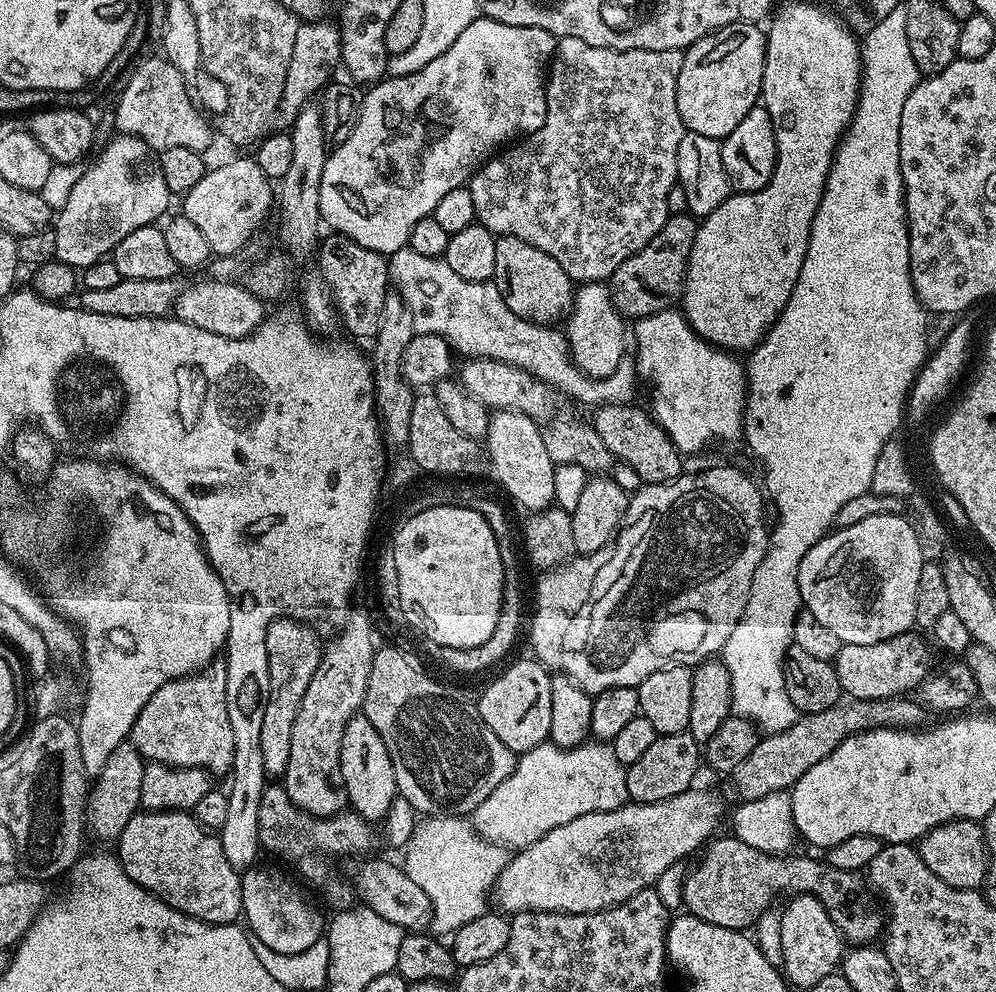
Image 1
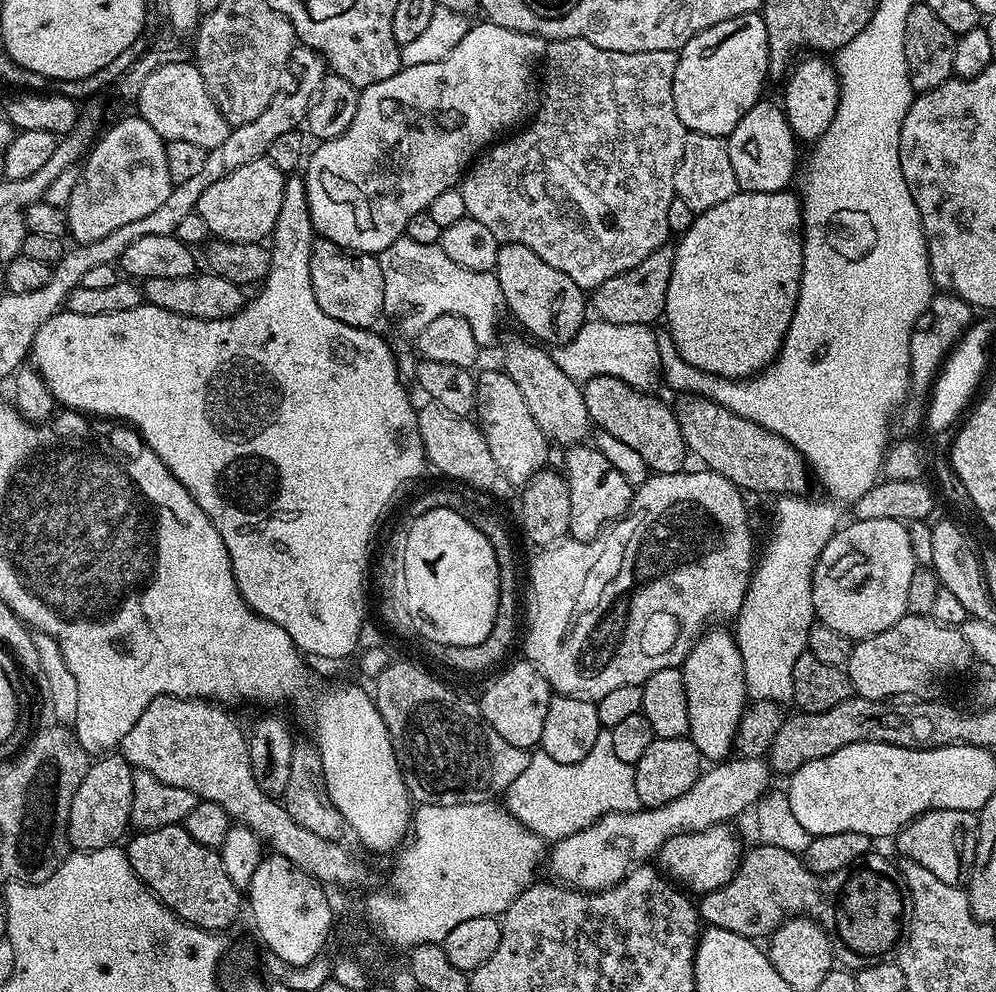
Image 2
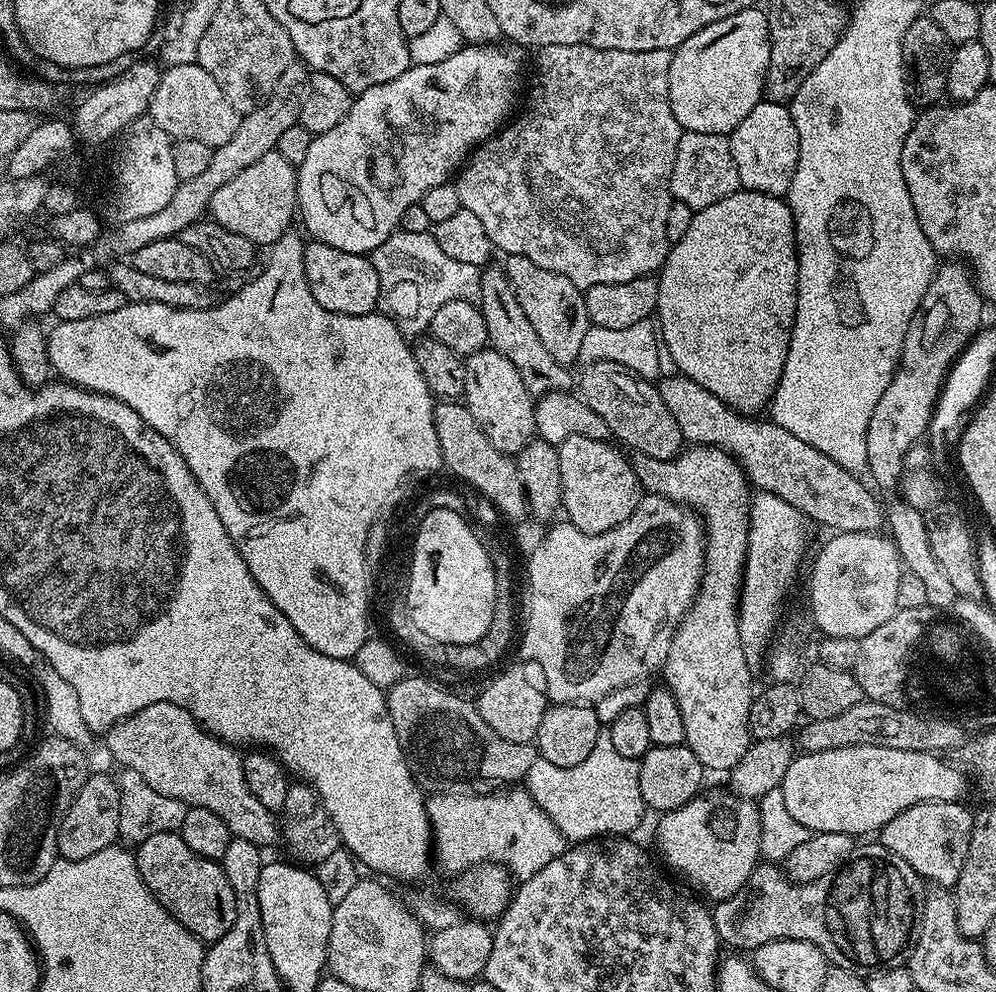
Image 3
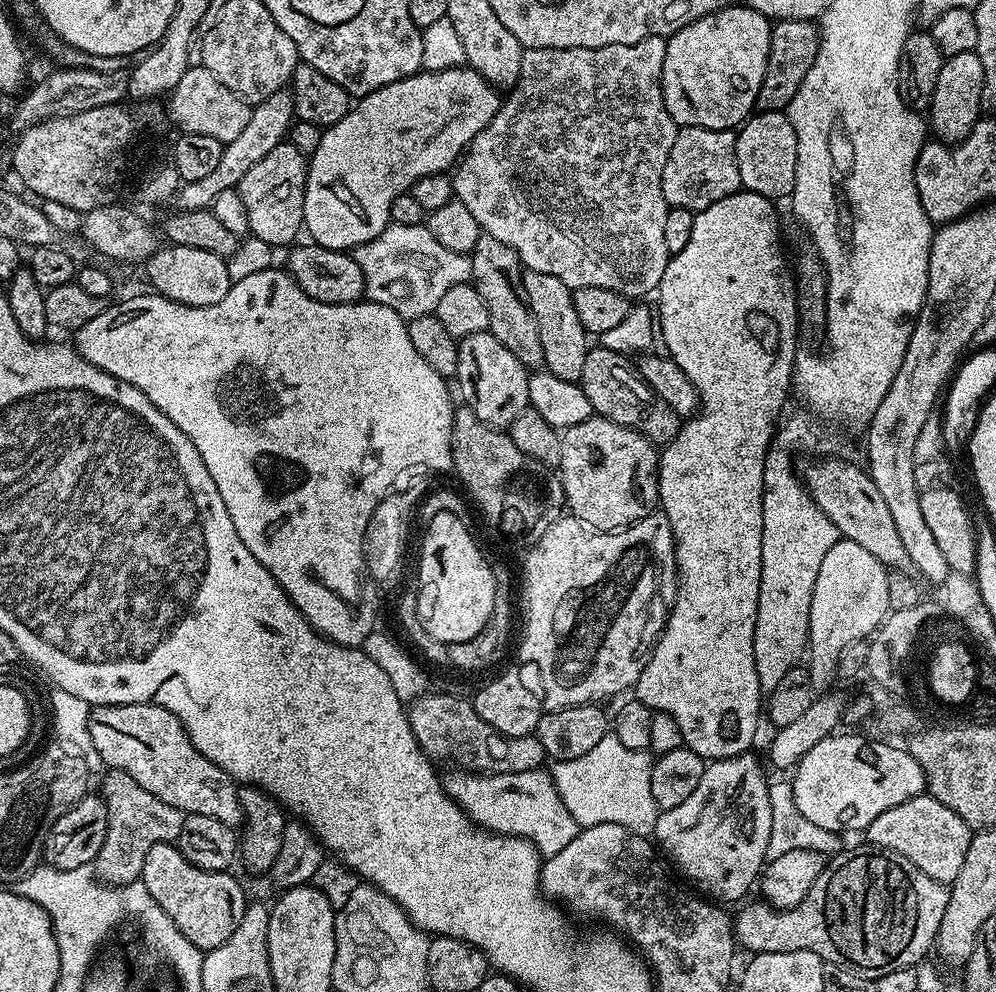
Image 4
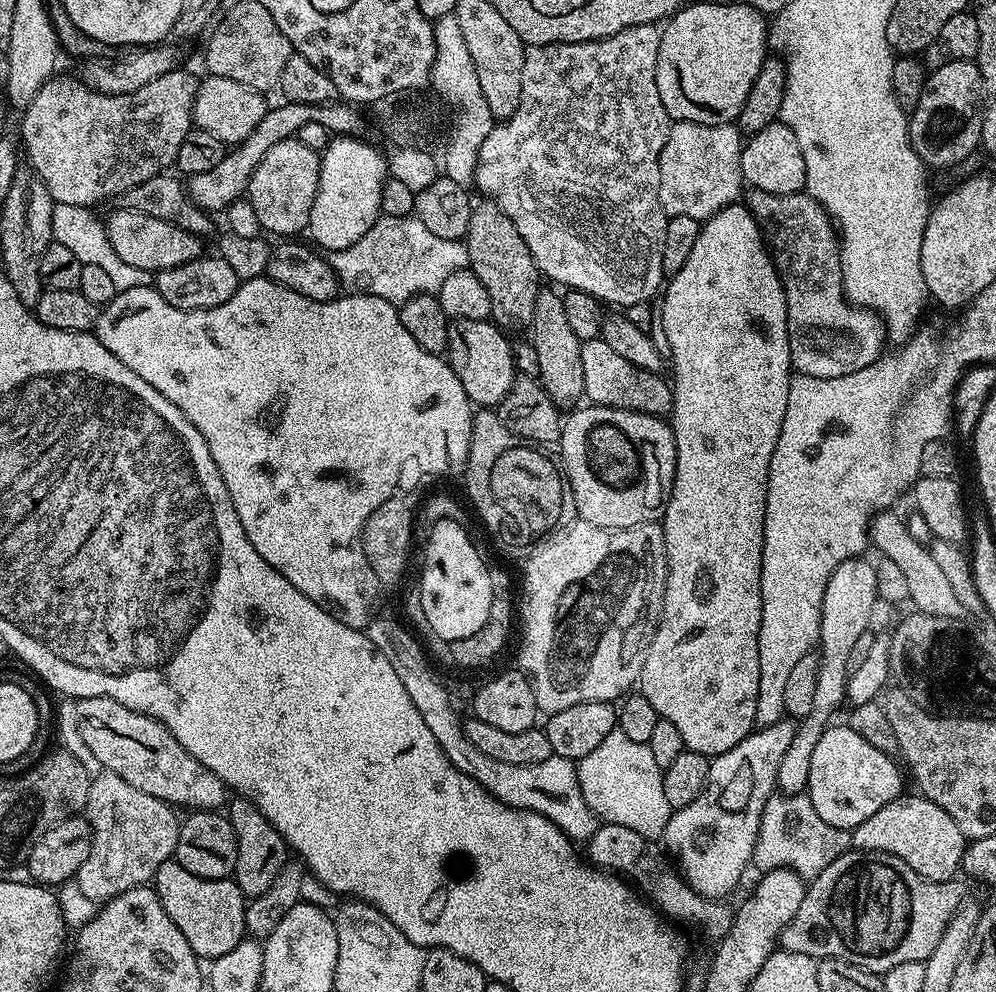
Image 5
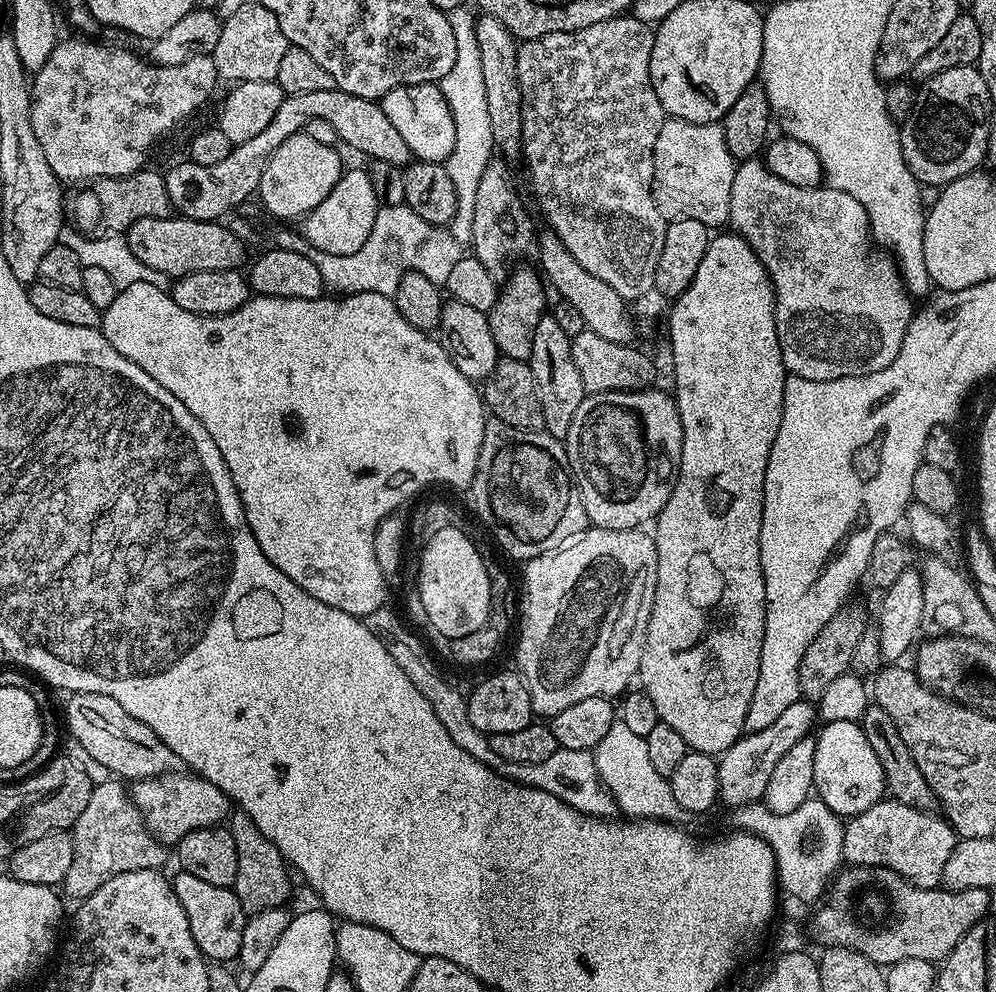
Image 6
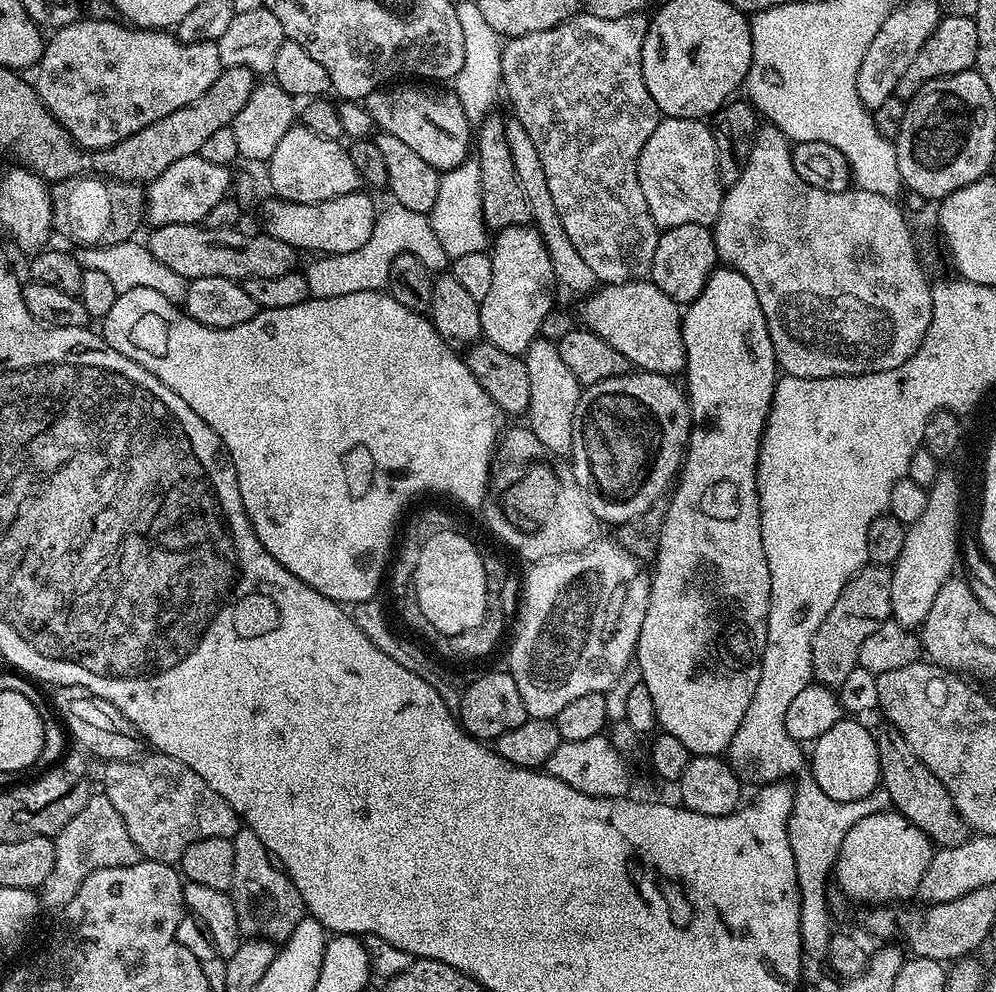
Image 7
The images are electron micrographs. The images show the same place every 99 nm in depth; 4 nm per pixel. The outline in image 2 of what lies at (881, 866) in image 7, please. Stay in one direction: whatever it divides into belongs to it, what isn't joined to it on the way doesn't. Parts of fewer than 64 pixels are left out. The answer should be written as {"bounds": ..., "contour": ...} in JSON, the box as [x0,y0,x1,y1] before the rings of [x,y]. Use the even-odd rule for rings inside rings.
{"bounds":[894,808,977,886],"contour":[[[931,808],[929,812],[915,816],[909,824],[905,824],[896,833],[894,843],[904,860],[918,862],[918,866],[930,870],[938,882],[960,886],[965,883],[966,873],[976,856],[977,819],[977,813],[966,810]]]}

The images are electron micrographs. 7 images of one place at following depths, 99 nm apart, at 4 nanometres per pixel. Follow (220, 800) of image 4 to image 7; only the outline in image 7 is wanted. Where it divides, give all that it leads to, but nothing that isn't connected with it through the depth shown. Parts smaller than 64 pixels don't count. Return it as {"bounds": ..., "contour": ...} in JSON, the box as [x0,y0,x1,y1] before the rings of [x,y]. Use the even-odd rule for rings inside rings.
{"bounds":[55,686,142,761],"contour":[[[70,686],[66,689],[68,700],[60,700],[55,711],[66,729],[67,735],[72,736],[88,752],[93,752],[96,756],[101,756],[101,761],[110,760],[130,760],[133,756],[139,756],[142,752],[142,737],[132,723],[106,698],[95,696],[88,688],[82,686]]]}

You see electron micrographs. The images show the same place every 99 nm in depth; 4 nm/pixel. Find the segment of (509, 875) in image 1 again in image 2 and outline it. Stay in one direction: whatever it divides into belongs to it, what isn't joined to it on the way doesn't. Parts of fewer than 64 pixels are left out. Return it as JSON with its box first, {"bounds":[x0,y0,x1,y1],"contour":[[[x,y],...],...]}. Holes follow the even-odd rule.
{"bounds":[546,756,770,892],"contour":[[[755,756],[754,758],[729,758],[723,762],[716,762],[709,770],[701,771],[699,778],[690,786],[682,798],[674,798],[674,802],[666,802],[666,806],[657,808],[644,808],[634,812],[607,812],[601,820],[596,820],[590,826],[570,834],[564,840],[557,840],[551,845],[546,856],[546,865],[553,872],[555,879],[565,886],[578,888],[582,892],[601,892],[611,884],[616,884],[624,877],[626,866],[636,866],[641,862],[657,855],[664,847],[666,841],[678,832],[701,832],[715,824],[735,821],[735,816],[740,816],[748,807],[756,806],[765,793],[769,791],[768,776],[770,765],[767,759]]]}

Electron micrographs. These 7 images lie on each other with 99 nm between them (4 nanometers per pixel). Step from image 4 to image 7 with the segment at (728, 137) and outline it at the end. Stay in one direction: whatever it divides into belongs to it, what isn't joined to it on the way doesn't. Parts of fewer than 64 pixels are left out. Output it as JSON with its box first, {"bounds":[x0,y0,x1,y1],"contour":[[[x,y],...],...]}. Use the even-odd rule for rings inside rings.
{"bounds":[636,117,725,230],"contour":[[[663,117],[654,134],[646,138],[646,146],[642,146],[636,173],[657,228],[663,230],[687,224],[715,225],[725,189],[720,182],[716,135],[704,120]]]}

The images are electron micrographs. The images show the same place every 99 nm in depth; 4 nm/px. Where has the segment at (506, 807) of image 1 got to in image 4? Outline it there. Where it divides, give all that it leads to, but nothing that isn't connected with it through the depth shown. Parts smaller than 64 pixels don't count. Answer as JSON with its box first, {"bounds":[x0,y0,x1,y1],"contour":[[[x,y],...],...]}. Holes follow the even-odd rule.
{"bounds":[551,734,658,838],"contour":[[[609,734],[582,758],[557,760],[551,765],[552,781],[580,828],[599,824],[626,826],[634,834],[648,838],[655,833],[658,809],[650,794],[650,770],[653,757],[647,751],[629,750]]]}

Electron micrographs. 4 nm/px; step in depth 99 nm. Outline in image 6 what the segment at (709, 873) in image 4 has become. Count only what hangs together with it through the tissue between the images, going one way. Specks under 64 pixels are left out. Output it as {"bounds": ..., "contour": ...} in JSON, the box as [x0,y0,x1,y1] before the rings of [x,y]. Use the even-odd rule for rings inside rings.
{"bounds":[718,699,818,809],"contour":[[[804,699],[796,700],[794,706],[790,706],[786,712],[778,714],[775,722],[761,732],[748,732],[736,744],[725,751],[718,760],[718,797],[721,805],[729,804],[729,809],[736,809],[743,805],[755,804],[761,799],[770,786],[770,774],[774,774],[774,766],[778,766],[782,754],[794,746],[794,742],[802,742],[802,738],[813,735],[818,724],[818,708],[815,703]]]}

